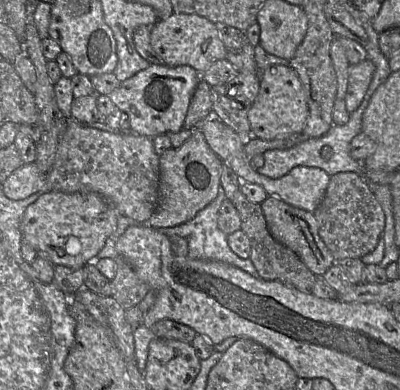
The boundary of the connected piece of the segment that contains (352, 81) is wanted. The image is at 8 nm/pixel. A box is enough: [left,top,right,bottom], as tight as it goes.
[345,58,375,113]

